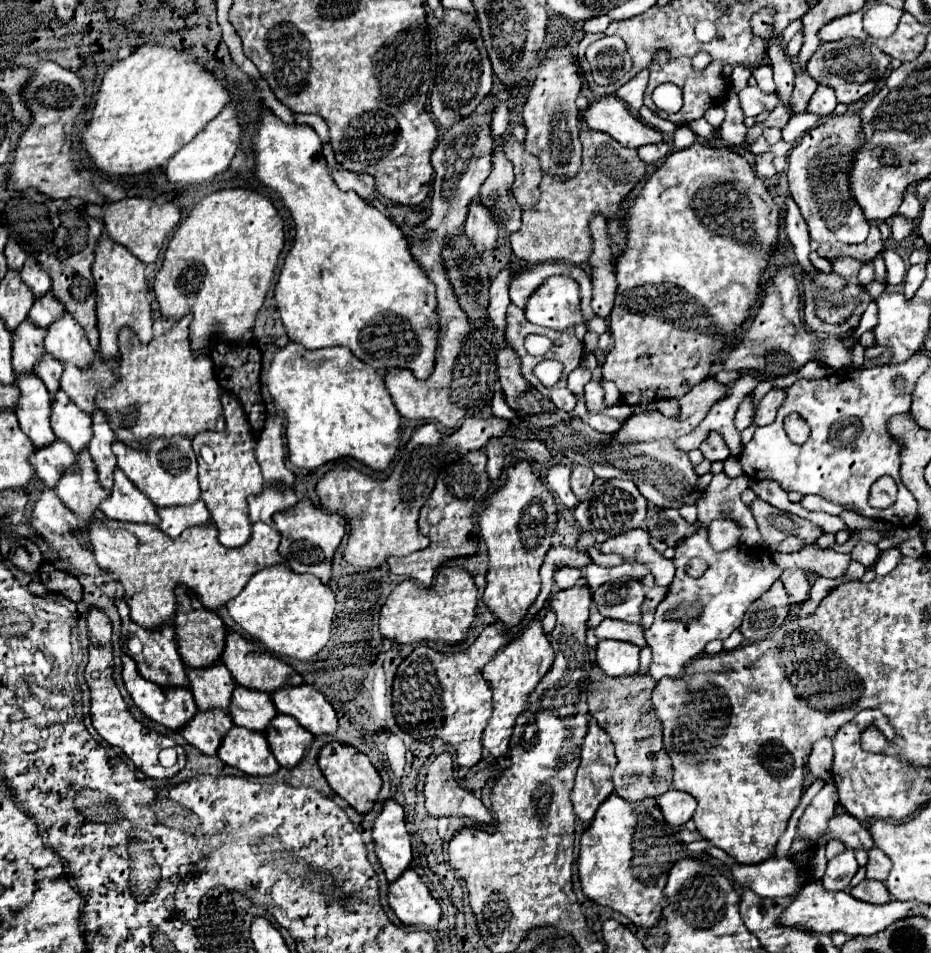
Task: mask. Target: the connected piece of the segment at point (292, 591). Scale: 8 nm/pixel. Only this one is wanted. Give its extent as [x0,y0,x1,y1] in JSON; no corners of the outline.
[226,564,336,660]

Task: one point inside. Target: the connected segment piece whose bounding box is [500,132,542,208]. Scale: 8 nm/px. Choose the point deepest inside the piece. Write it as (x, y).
(527, 170)

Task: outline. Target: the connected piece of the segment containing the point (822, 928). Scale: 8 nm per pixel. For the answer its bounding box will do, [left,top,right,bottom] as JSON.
[778,880,910,936]

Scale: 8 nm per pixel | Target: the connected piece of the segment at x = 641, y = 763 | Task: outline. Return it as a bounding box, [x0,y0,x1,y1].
[588,668,672,802]

